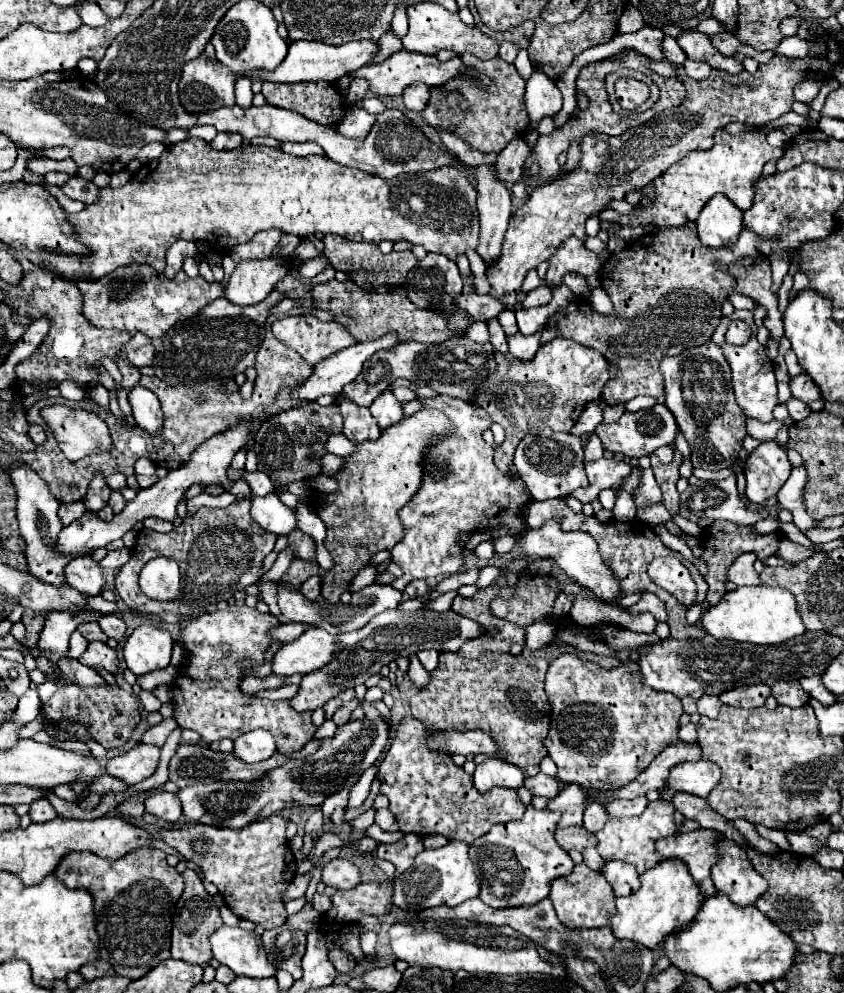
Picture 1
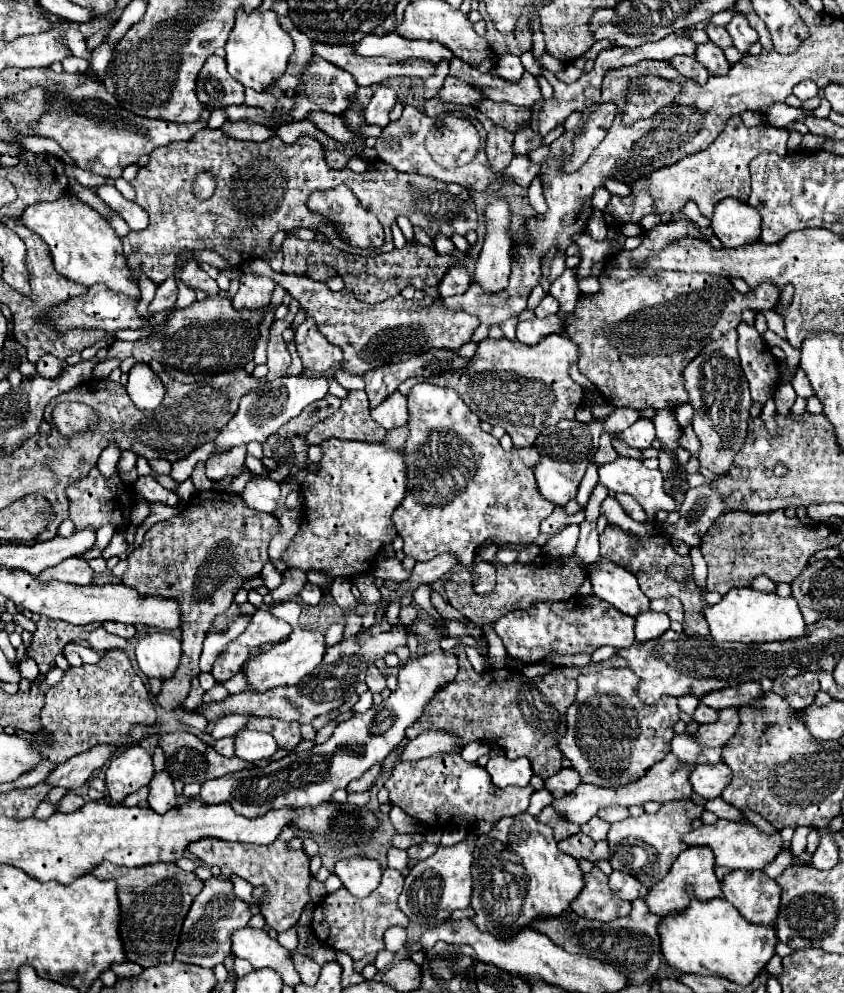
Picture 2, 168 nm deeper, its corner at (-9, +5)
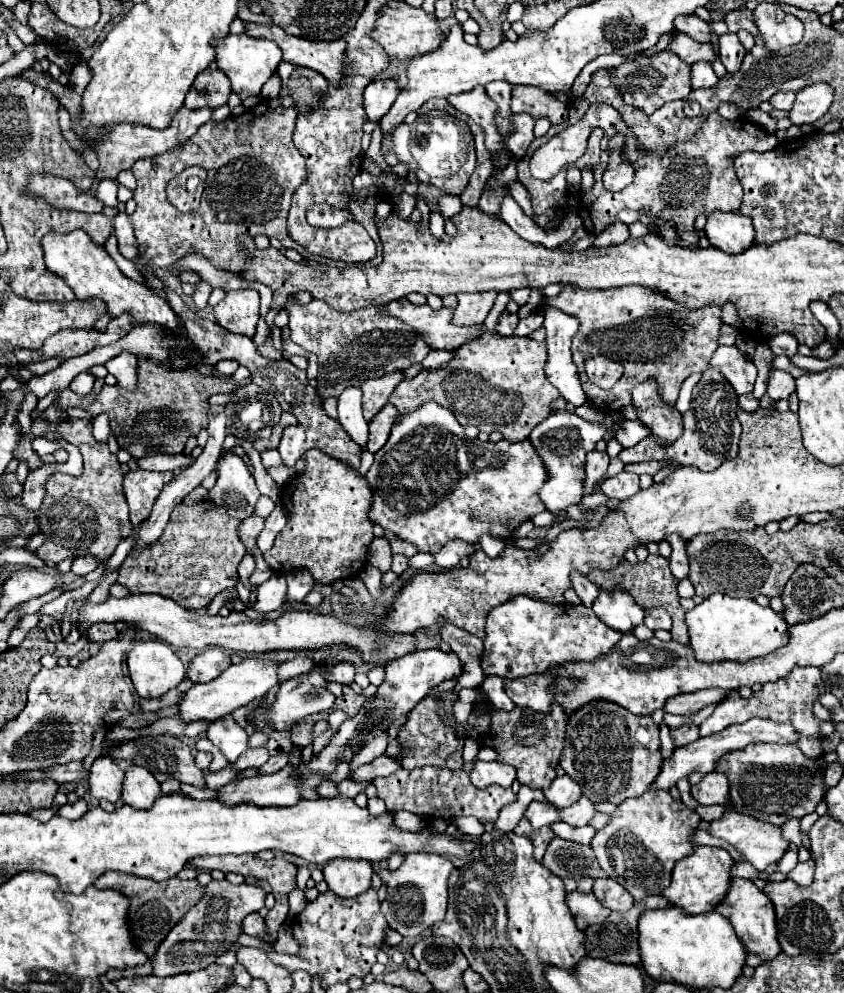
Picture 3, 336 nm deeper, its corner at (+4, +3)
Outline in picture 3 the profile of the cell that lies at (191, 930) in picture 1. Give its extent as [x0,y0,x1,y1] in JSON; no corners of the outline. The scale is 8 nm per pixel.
[151,879,265,977]

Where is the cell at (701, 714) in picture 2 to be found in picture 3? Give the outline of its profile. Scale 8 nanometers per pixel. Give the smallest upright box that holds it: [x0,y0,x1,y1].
[671,723,699,747]

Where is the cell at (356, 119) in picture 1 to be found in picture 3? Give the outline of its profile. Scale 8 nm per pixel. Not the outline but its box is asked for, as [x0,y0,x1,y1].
[363,79,399,121]

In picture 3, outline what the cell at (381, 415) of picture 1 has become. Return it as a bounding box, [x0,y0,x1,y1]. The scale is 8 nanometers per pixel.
[367,403,397,453]

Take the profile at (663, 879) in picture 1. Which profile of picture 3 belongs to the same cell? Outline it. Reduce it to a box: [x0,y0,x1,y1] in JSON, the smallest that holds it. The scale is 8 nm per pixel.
[661,847,733,915]

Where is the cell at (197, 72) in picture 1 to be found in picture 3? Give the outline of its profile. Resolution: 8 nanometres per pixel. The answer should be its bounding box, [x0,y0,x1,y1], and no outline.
[185,67,231,109]

